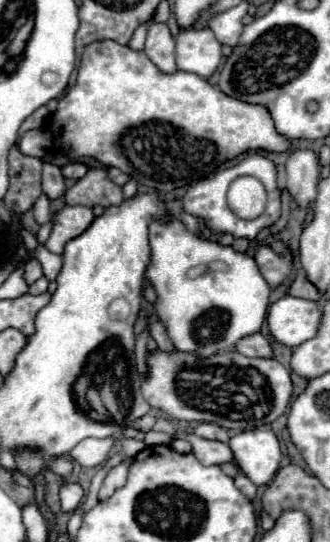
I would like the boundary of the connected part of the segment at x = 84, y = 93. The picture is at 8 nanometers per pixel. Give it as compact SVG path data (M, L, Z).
M113 40L91 42L89 46L85 46L77 72L77 82L59 100L51 122L59 122L61 148L69 160L77 160L81 156L95 158L105 168L115 166L127 176L131 176L135 182L161 194L191 186L193 182L211 176L219 164L239 156L241 152L283 152L291 146L287 138L277 134L273 120L263 106L229 98L217 86L211 86L197 74L181 70L165 74L157 70L157 66L153 66L153 62L149 62L143 52L131 50L129 46L121 46Z

